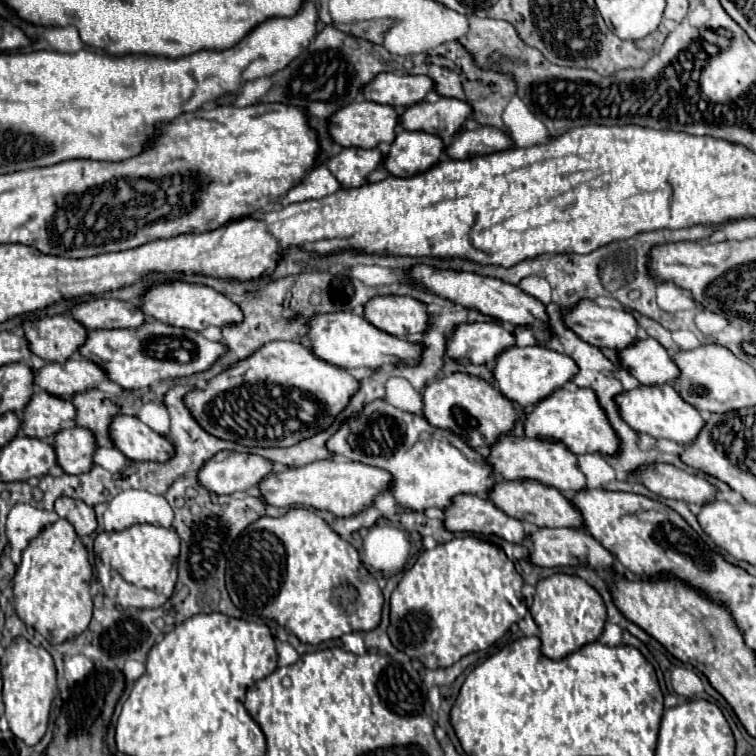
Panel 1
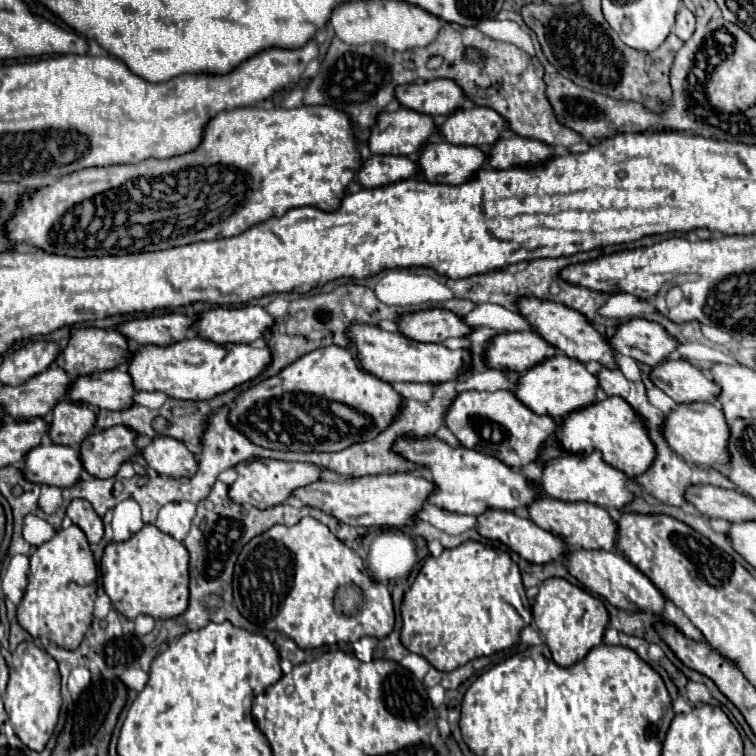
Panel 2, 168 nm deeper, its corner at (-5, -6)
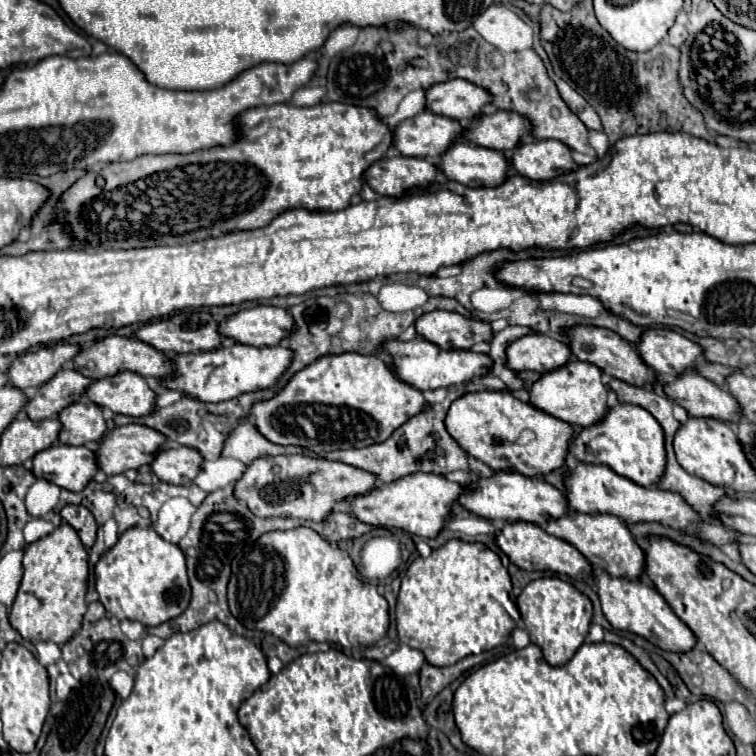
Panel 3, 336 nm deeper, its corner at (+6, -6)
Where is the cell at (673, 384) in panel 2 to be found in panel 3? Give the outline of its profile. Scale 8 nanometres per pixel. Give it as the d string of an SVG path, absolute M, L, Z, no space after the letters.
M698 372L678 376L676 382L664 384L664 390L674 402L684 406L690 416L716 418L722 422L738 422L742 418L738 400Z

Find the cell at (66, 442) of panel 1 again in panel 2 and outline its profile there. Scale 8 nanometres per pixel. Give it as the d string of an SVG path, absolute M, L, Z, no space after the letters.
M125 426L91 432L79 448L83 468L95 478L111 478L135 452L135 434Z

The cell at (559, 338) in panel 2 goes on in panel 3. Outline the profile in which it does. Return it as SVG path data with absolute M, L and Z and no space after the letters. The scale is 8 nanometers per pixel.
M576 326L568 330L568 336L570 336L570 348L578 360L596 364L604 374L610 374L612 378L624 380L632 386L644 388L644 386L656 384L656 372L640 358L638 350L632 344L628 344L624 338L620 338L612 330L596 328L596 326Z

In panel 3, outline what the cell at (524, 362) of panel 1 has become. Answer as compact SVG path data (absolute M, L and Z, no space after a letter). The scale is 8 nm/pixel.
M572 360L566 366L544 374L530 390L532 404L576 428L588 428L598 424L606 412L606 398L608 398L608 386L602 382L602 370L590 362Z

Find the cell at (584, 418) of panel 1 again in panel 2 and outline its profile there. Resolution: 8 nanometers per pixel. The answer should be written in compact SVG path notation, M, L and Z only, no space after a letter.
M609 396L605 400L597 400L585 408L579 408L567 416L563 416L557 424L557 440L559 444L573 454L599 450L603 460L613 468L621 470L629 478L643 474L655 460L655 446L651 444L643 420L633 412L633 408L617 396Z

